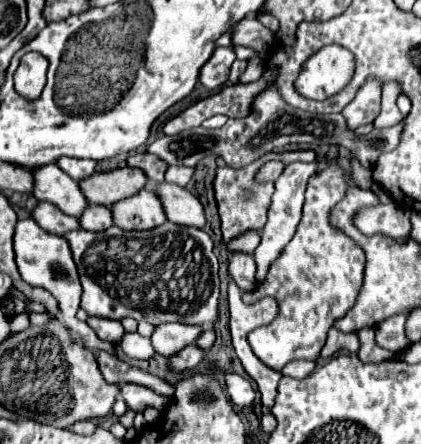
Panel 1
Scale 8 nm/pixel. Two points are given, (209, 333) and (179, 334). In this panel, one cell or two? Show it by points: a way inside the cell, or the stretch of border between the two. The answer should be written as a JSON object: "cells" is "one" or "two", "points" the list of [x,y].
{"cells":"two","points":[[196,344],[197,339],[199,339],[199,337],[203,334],[203,326]]}

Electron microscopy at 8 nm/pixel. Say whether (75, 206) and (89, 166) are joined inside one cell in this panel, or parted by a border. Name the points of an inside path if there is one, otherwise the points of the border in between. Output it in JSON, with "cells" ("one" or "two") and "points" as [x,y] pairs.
{"cells":"two","points":[[57,164],[71,179],[79,182]]}

